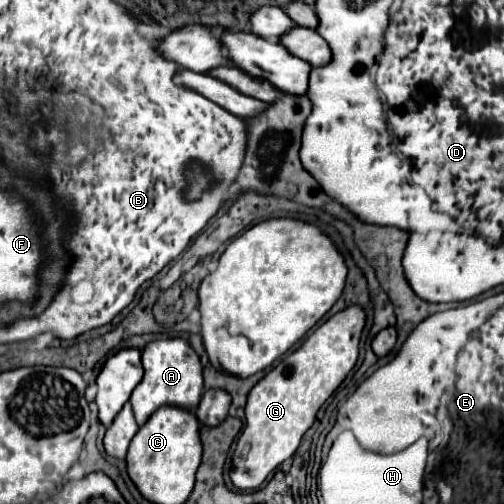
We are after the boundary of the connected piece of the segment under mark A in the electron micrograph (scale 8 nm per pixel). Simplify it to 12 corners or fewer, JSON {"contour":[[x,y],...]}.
{"contour":[[183,339],[149,343],[131,405],[141,427],[159,407],[195,409],[199,357]]}

